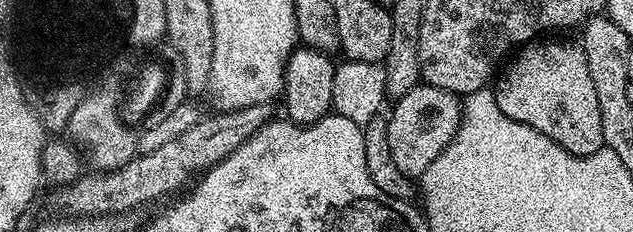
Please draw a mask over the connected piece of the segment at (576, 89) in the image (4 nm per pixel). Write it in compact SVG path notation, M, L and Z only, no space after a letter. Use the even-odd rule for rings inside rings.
M556 38L529 42L507 61L508 69L506 64L494 84L498 110L506 118L546 134L546 138L558 142L570 154L589 156L605 147L602 114L598 114L598 94L590 79L590 66L579 43L563 44L552 39Z

